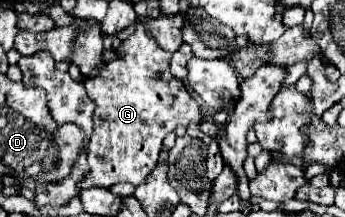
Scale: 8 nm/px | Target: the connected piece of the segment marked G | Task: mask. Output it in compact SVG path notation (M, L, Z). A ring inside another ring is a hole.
M136 21L136 31L120 43L116 49L116 59L102 65L102 69L84 81L84 87L88 91L88 97L94 101L94 135L88 145L88 165L90 173L84 177L84 185L80 189L88 187L112 187L116 183L132 183L134 187L144 183L148 173L156 167L162 141L168 133L172 133L176 127L188 127L190 123L200 123L200 107L186 91L184 83L170 73L170 53L164 53L160 45L156 45L156 39L150 35L148 25L142 21Z

